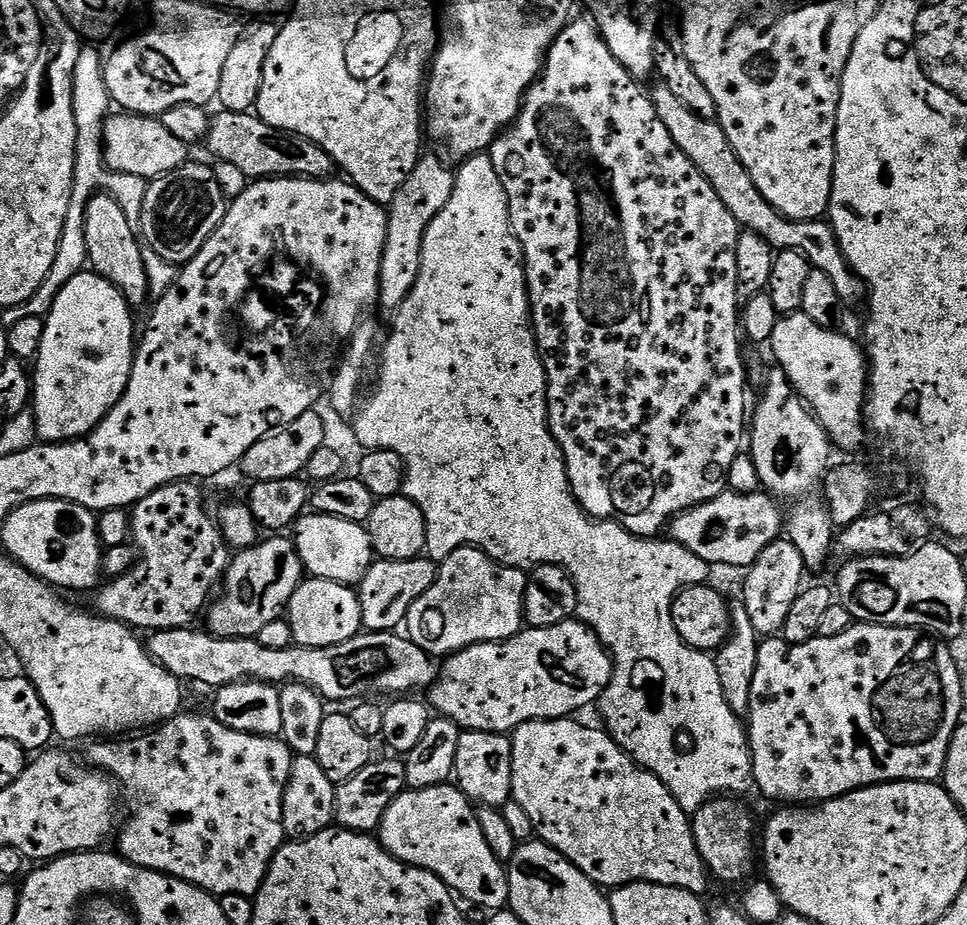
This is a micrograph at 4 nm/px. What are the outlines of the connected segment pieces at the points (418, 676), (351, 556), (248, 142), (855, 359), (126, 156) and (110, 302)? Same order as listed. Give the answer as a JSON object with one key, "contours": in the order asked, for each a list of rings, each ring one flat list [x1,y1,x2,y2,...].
{"contours":[[[196,626,162,628,147,637,148,655,181,682,193,680,205,684,209,690,225,688,240,680,261,680,267,684,283,686,291,681,314,689,325,701,352,700,401,694,412,694,415,688,427,689,436,680,438,664,426,650,399,631,361,631,359,636,325,648,293,646,282,650,269,650,254,638,218,638,207,630,199,632]],[[304,514,296,520,295,530,294,543,309,577,356,586,374,563,372,539,365,525,346,522,346,518]],[[217,111,212,116,212,125,208,131,206,147,213,152,213,157,222,162,230,162,250,178,275,178,277,176,306,176,310,180,323,180,333,175,334,161,331,152,322,150,314,142,294,135,293,132,279,132,265,120,252,112]],[[803,310,781,315,770,341,779,371,786,374,837,449,864,444,870,365,865,349,857,344,840,330,818,326]],[[135,114,116,115,109,115,104,124,104,162,113,172,134,174,151,182,157,176,165,176,189,163,189,145,174,138,174,134,170,134,170,130,166,130,159,119]],[[82,271,70,278,66,286,62,286,44,321,45,332,34,359,30,411,36,419,36,435,41,441,63,442,89,436,122,398,122,394,128,389,132,362,136,358,138,347,138,328,136,332,132,325,132,315,134,309,126,297,96,272]]]}

